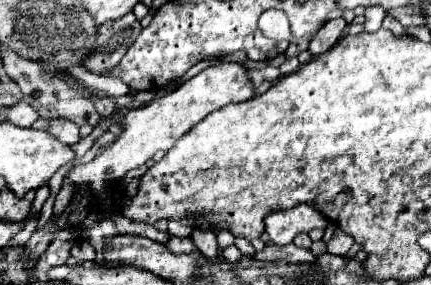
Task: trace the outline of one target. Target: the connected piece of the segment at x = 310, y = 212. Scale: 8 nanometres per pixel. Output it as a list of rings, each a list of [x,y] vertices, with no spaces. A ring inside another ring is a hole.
[[[301,204],[291,210],[273,212],[265,218],[265,230],[273,244],[285,246],[291,244],[299,232],[311,232],[315,228],[327,228],[331,222],[319,214],[315,208]]]

